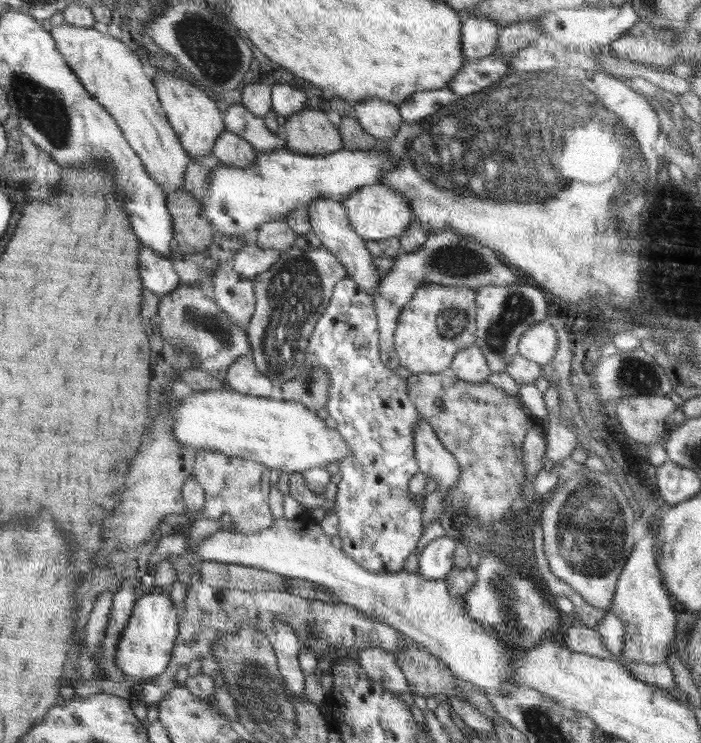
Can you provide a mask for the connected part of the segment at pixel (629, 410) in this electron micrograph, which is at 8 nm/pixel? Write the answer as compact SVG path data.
M666 396L622 397L615 402L617 418L628 437L650 446L662 440L664 420L676 410Z

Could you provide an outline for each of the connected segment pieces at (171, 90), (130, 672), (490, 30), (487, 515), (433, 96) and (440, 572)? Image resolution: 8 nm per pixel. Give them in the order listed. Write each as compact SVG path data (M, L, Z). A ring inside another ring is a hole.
M160 69L155 74L155 84L159 88L160 100L162 100L176 132L179 133L184 148L192 157L202 158L202 156L212 154L216 140L219 139L226 126L224 126L222 116L216 108L216 100L212 100L207 92L202 92L198 86L194 86L194 84L183 79L178 74L167 72L166 69Z
M155 588L143 596L136 605L134 615L124 632L124 638L120 642L116 662L126 677L136 684L152 681L152 679L163 675L172 660L176 642L180 636L180 614L181 611L174 604L169 592Z
M464 16L462 26L464 60L483 59L494 54L502 27L504 26L492 21L490 17Z
M412 373L407 378L408 397L416 404L423 420L432 428L438 440L449 450L460 465L460 480L448 490L446 500L450 502L450 512L468 514L481 523L490 524L502 516L506 517L510 506L524 481L524 460L522 460L523 440L532 427L533 422L526 422L526 416L518 410L518 400L503 391L502 388L488 381L470 383L452 378L442 373Z
M449 88L426 90L412 94L410 100L400 104L399 111L404 117L404 124L414 126L414 124L426 120L428 116L438 114L438 110L454 106L456 102L458 102L458 95Z
M447 535L430 541L418 554L420 560L418 573L422 573L426 579L430 580L444 579L455 567L454 550L458 542L458 539Z

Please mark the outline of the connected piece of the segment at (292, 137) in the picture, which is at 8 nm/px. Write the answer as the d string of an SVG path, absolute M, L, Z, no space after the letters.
M308 106L297 114L285 117L281 134L291 151L326 156L343 149L342 134L336 126L335 117L319 108Z

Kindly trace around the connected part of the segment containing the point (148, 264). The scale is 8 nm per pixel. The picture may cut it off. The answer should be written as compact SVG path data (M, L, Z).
M144 246L144 282L146 288L161 298L169 296L172 292L178 291L182 282L180 274L174 268L174 262L168 256L156 252L154 248Z

